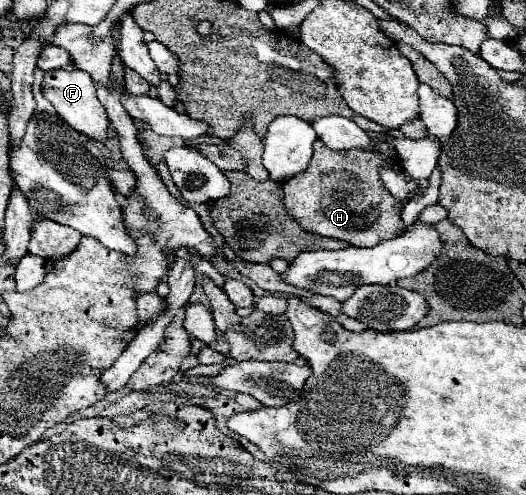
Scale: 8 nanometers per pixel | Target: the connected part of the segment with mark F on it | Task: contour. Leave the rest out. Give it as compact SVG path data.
M50 70L44 74L42 80L42 94L44 98L48 98L52 102L52 106L56 108L56 112L76 130L86 134L88 138L102 142L106 140L106 132L108 132L108 116L104 106L100 104L100 100L96 98L96 86L90 78L90 74L82 72L82 70Z

